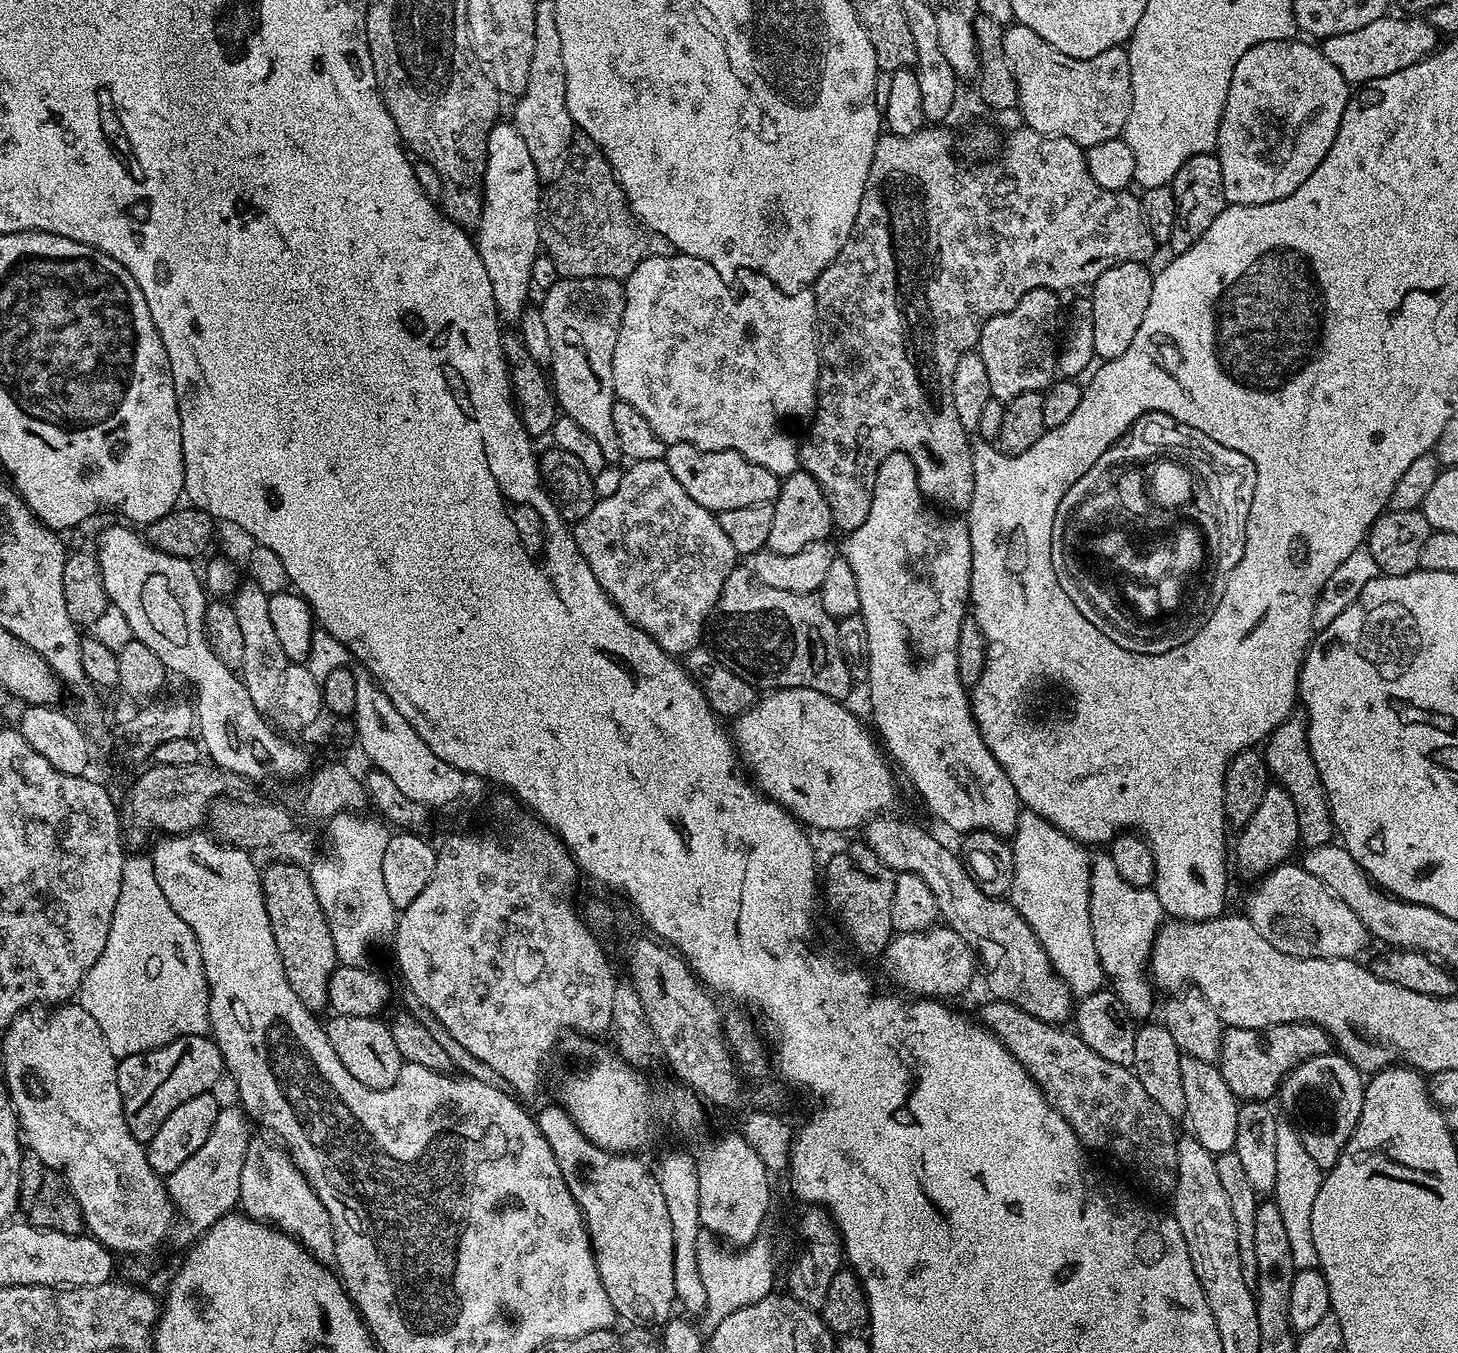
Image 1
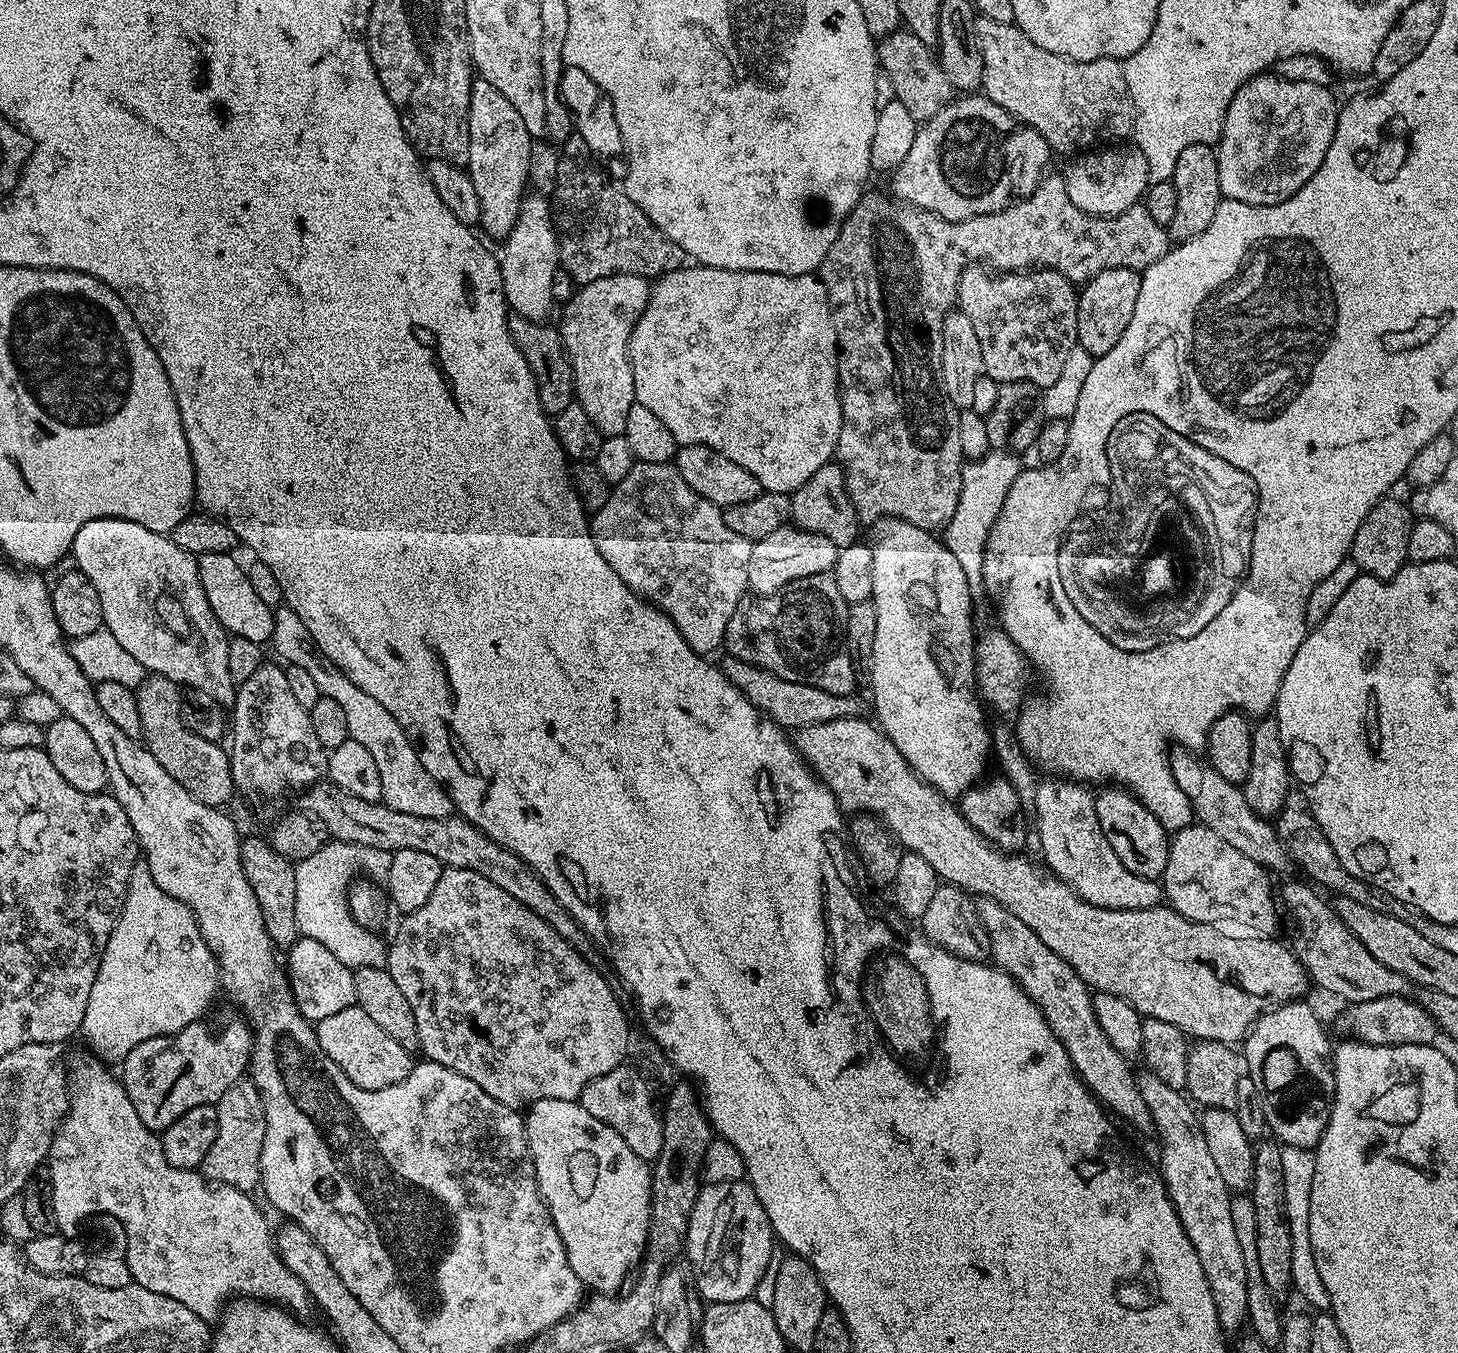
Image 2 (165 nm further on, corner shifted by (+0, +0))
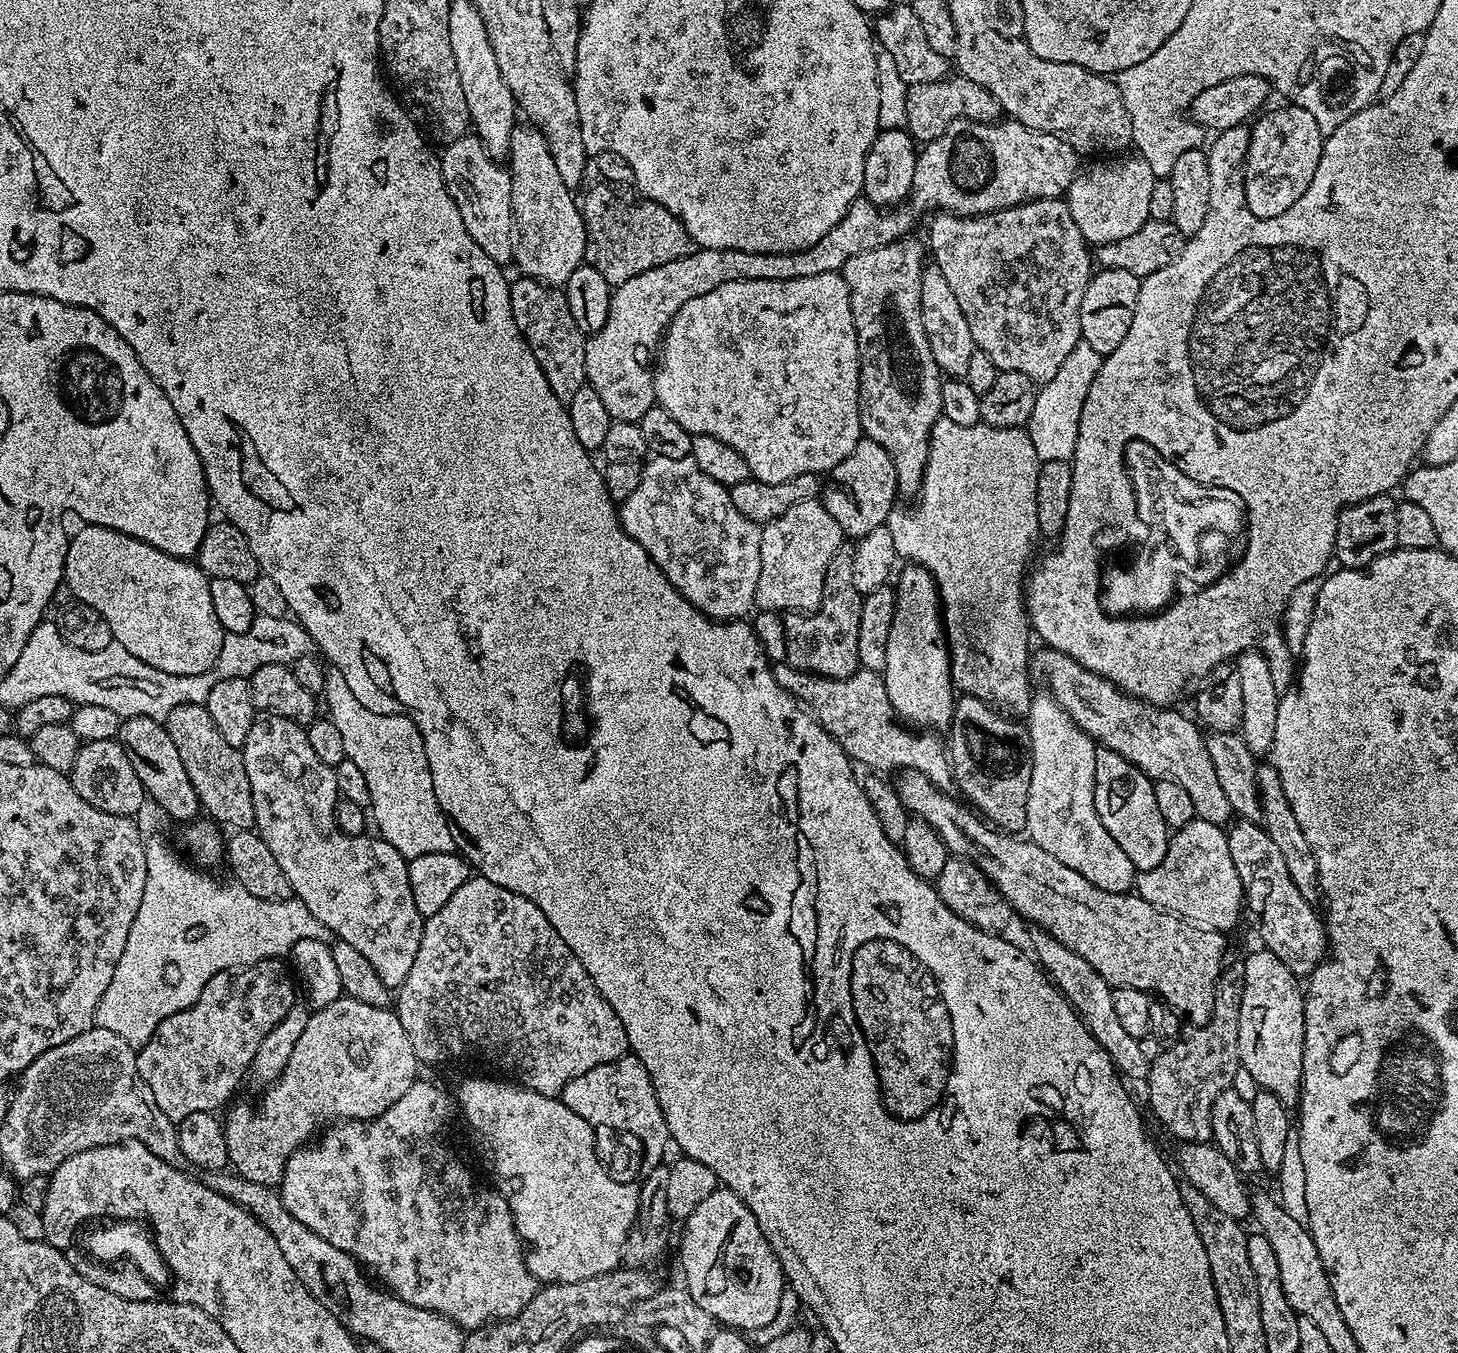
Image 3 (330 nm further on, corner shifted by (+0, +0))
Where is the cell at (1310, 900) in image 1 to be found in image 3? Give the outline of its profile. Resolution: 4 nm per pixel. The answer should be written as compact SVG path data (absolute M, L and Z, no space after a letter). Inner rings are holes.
M1199 818L1181 825L1171 833L1166 858L1154 870L1137 875L1135 895L1150 902L1150 906L1179 916L1198 930L1231 933L1231 928L1242 920L1246 905L1242 880L1230 859L1228 833L1221 825Z

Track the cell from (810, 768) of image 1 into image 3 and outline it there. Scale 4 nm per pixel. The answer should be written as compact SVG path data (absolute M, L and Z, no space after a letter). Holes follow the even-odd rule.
M901 771L898 779L900 781L895 781L894 784L896 794L909 814L929 824L953 857L968 860L980 867L984 877L1000 891L1004 901L1012 907L1013 913L1019 919L1021 916L1022 919L1036 924L1032 926L1058 938L1058 942L1062 942L1066 950L1074 950L1078 958L1086 958L1086 962L1090 962L1090 966L1094 966L1094 970L1098 970L1098 974L1102 974L1102 978L1106 978L1106 982L1113 988L1133 988L1149 993L1179 1013L1185 1021L1188 1019L1187 1023L1192 1026L1205 1024L1212 1017L1216 983L1226 967L1225 933L1198 930L1179 916L1171 916L1161 908L1150 906L1150 902L1132 892L1098 890L1094 882L1086 882L1082 874L1070 870L1070 866L1062 866L1062 862L1058 862L1054 854L1046 854L1042 846L1033 844L1027 838L989 826L969 807L951 800L947 791L933 786L921 772Z

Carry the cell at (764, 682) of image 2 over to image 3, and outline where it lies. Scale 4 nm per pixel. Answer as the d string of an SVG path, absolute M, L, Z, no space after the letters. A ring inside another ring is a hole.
M778 663L772 664L772 673L778 686L782 686L782 690L789 692L799 704L809 709L822 730L836 739L857 765L865 764L868 770L880 774L896 774L901 770L921 772L936 788L948 790L953 787L952 765L941 737L939 740L936 737L939 735L921 734L901 723L892 711L881 673L858 670L850 678L835 680Z

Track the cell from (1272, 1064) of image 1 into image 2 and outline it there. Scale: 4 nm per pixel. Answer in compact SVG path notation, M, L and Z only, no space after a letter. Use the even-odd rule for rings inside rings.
M1411 995L1383 996L1370 1002L1348 1004L1336 1016L1336 1028L1344 1038L1360 1040L1364 1044L1431 1044L1437 1043L1438 1025L1436 1020Z

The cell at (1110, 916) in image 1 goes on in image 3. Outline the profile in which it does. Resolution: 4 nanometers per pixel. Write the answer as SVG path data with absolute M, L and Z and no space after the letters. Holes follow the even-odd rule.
M1037 691L1026 717L1028 743L1032 749L1030 770L1030 794L1026 798L1026 836L1033 844L1042 846L1046 854L1054 854L1062 866L1082 874L1086 882L1094 882L1098 890L1111 892L1132 892L1138 875L1135 866L1126 858L1122 846L1110 838L1106 826L1098 818L1094 806L1094 762L1098 745L1062 710L1054 697L1047 691Z

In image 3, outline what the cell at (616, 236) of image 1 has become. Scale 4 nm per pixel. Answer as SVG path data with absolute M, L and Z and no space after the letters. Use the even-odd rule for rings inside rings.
M585 175L584 200L582 196L579 201L586 230L584 258L586 264L598 270L608 284L621 284L634 278L634 274L654 270L654 266L666 266L666 262L686 258L686 254L696 251L698 246L690 238L686 226L682 226L666 206L658 206L658 202L643 198L627 204L612 193L610 185L592 175Z

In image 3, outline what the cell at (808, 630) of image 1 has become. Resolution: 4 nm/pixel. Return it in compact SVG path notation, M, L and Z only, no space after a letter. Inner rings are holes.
M845 542L838 546L830 566L826 570L824 597L820 607L811 614L798 612L755 613L755 636L760 640L769 661L789 664L800 672L813 672L835 680L845 680L860 668L858 658L858 618L862 614L863 595L854 587L855 543Z

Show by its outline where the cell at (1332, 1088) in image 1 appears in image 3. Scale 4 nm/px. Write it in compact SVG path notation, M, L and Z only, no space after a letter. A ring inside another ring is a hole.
M1267 950L1252 952L1242 960L1244 989L1240 999L1238 1054L1240 1066L1250 1070L1260 1090L1274 1094L1285 1106L1299 1101L1304 1086L1304 993L1301 981Z

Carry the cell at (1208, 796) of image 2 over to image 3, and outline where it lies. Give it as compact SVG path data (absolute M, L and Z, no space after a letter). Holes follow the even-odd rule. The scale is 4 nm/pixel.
M1045 647L1043 651L1031 657L1031 671L1035 675L1037 672L1048 683L1047 691L1056 699L1058 706L1100 748L1109 748L1114 750L1114 754L1122 754L1126 762L1145 772L1153 782L1165 780L1182 786L1182 790L1190 794L1190 802L1194 802L1199 819L1221 826L1233 819L1230 802L1214 775L1210 750L1206 750L1205 733L1191 715L1183 716L1175 712L1177 709L1172 706L1145 704L1143 700L1127 696L1106 678L1086 670L1058 650Z

